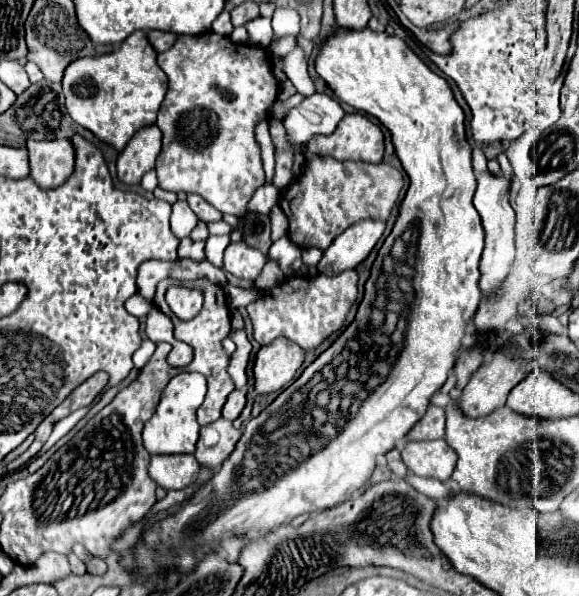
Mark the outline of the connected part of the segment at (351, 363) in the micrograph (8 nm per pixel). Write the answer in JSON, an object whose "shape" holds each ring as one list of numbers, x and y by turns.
{"shape":[[339,28,339,32,335,36,327,38,321,44,319,56,317,56,317,62,315,62,315,70,329,84,329,88,335,92,335,96,341,102,345,102,345,104,349,104,349,106,353,106,353,108,357,108,357,110,361,110,365,114,375,116,391,132,397,158,401,160,403,170,409,176,407,194,405,194,405,198,401,202,395,226,393,226,391,234,387,236,387,240,383,242,383,248,379,250,377,260,373,262,371,278,365,284,365,296,363,296,363,300,359,304,355,322,351,322,343,330,343,334,329,346,329,350,325,350,313,364,309,364,303,370,303,374,277,396,277,400,273,404,269,404,257,418,251,418,245,424,243,436,237,442,235,452,229,456,229,460,223,462,223,466,213,474,213,478,205,486,201,486,201,490,187,504,183,504,181,508,173,510,171,516,167,516,165,520,157,522,145,534,143,544,137,546,137,560,135,560,135,564,141,568,141,574,137,576,137,580,141,580,143,576,149,576,149,574,155,574,161,568,165,568,165,570,177,568,179,576,191,572,195,568,197,560,201,558,201,554,205,554,207,550,217,550,219,548,219,540,221,540,221,536,227,530,233,530,237,534,249,534,251,530,265,534,265,532,275,530,277,526,281,526,289,518,295,518,295,516,305,514,305,512,321,512,325,508,331,508,331,506,337,506,337,504,349,500,355,494,355,490,359,490,367,482,367,478,373,474,375,456,377,454,387,454,391,448,395,448,399,444,399,440,403,440,403,436,415,426,415,422,421,420,421,416,425,414,425,410,429,406,431,396,445,384,445,380,447,380,447,376,449,376,449,372,451,372,451,368,455,364,455,356,453,354,461,348,461,338,465,336,465,328,467,328,469,320,473,318,473,314,477,310,477,304,479,304,479,298,481,298,481,290,479,290,479,260,481,260,481,252,485,248,485,232,483,232,483,226,481,226,481,218,477,216,477,210,473,208,473,194,475,194,477,180,475,180,475,174,473,174,473,168,471,168,471,146,469,146,469,142,465,138,465,126,463,126,465,114,463,114,461,106,455,102,453,92,451,92,449,84,445,82,445,78,441,78,435,72,431,72,429,66,419,56,415,56,413,50,401,38,389,36,385,32,377,34,377,32,369,30,369,28,365,28,361,32,351,32,351,30]]}

